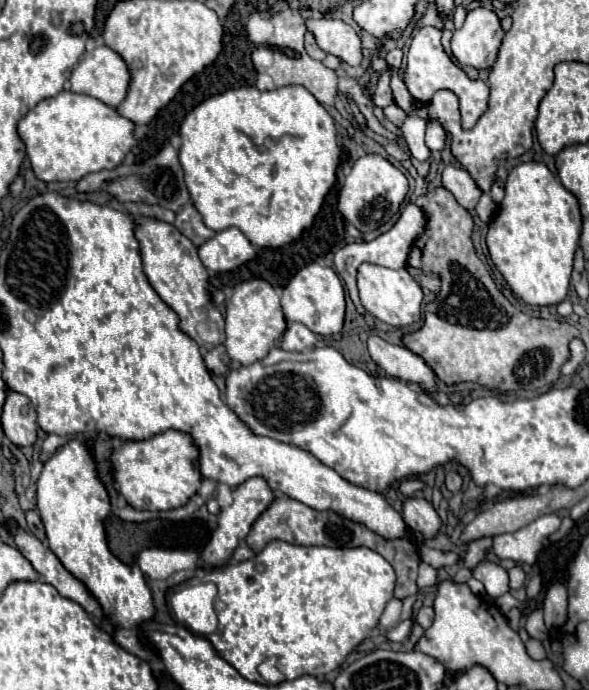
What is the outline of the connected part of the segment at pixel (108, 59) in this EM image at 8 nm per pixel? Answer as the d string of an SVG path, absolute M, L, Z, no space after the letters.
M90 37L87 40L84 56L80 58L78 66L74 68L74 72L70 76L70 86L72 86L70 90L94 96L94 98L102 100L104 104L116 108L126 98L126 92L130 86L130 70L126 68L126 62L122 60L122 56L118 56L118 52L114 52L108 46L100 46L102 44L106 45L102 37Z

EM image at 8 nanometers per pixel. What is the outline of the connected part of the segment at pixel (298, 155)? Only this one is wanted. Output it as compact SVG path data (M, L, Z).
M240 86L212 96L184 118L180 136L184 180L204 224L216 232L236 226L260 248L280 248L300 238L312 226L326 194L336 184L340 148L336 144L334 120L304 86L286 86L272 92Z

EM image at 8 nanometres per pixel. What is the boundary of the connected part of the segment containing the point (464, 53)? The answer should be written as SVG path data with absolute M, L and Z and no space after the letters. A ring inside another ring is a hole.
M476 8L466 14L464 26L454 32L450 46L456 62L464 66L472 66L476 70L490 70L504 32L500 28L500 20L492 10Z

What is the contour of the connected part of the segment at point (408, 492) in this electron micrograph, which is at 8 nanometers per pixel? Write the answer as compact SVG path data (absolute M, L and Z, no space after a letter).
M402 480L400 482L400 492L402 492L402 496L414 496L414 492L418 492L418 490L422 490L422 482L420 480Z

